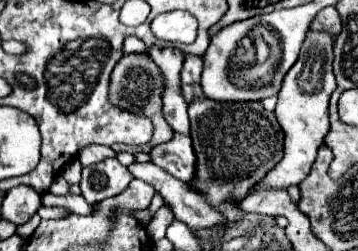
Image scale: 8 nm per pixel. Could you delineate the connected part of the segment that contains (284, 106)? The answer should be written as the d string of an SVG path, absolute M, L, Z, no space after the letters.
M308 30L308 36L302 44L298 62L288 70L284 76L284 84L278 92L278 104L276 104L276 118L278 124L284 130L284 158L252 188L290 188L294 184L300 184L308 170L312 168L312 162L316 160L316 152L324 142L324 136L328 134L328 100L330 94L336 88L336 80L332 74L332 60L334 60L334 36L328 36L326 32L312 32Z

